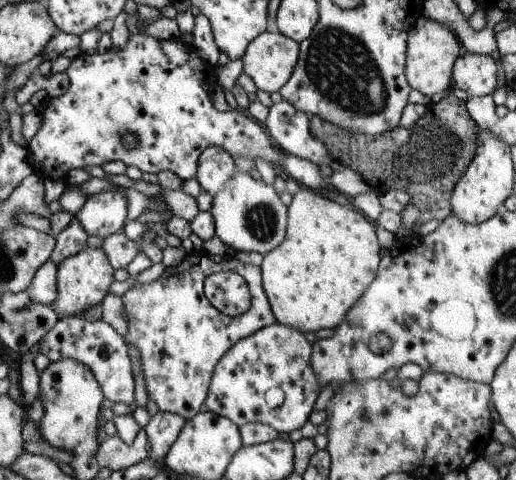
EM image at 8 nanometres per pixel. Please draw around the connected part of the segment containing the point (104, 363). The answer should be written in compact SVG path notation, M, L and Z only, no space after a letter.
M74 315L64 316L56 321L40 340L40 350L49 362L63 358L71 358L85 364L99 382L104 398L111 402L130 404L134 400L132 391L134 382L130 373L130 360L126 353L125 340L106 322L86 321Z

